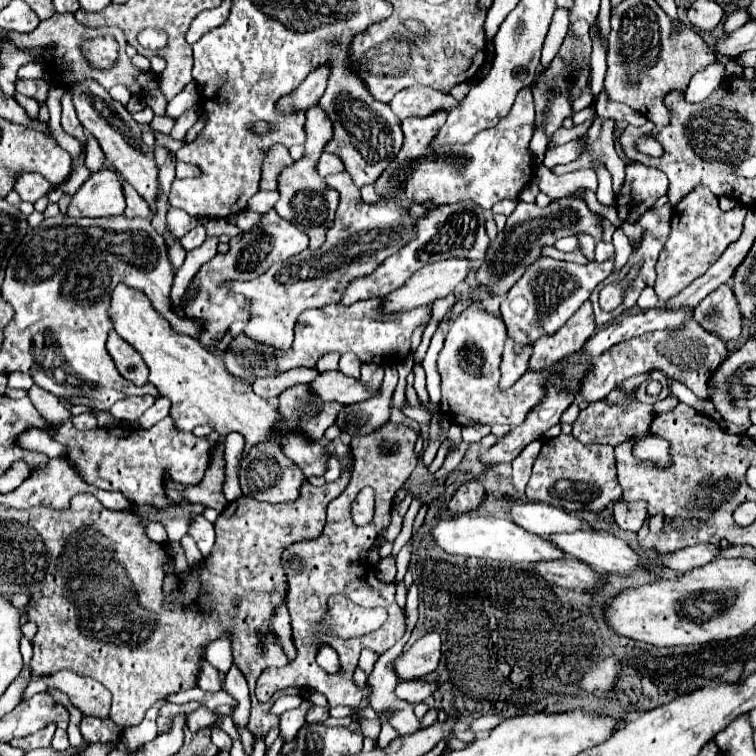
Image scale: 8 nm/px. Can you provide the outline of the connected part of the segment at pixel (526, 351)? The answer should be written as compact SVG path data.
M507 337L500 364L500 370L503 370L503 376L501 376L501 388L511 386L511 384L513 384L513 382L527 370L531 352L533 352L533 344L527 344L521 352L515 352L515 344L513 344L513 340Z

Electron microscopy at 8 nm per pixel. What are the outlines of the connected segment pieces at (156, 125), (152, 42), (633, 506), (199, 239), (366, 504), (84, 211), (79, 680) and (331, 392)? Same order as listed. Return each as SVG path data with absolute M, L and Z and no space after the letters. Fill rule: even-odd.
M155 116L153 120L151 120L151 126L155 130L163 130L163 133L170 134L175 122L175 118L167 116Z
M147 28L139 33L138 42L145 48L157 50L157 48L163 48L165 46L168 38L163 34L162 30Z
M615 502L615 522L621 530L637 532L647 518L647 502Z
M199 224L199 226L195 226L193 230L189 230L183 238L181 238L181 246L185 248L185 250L191 250L191 248L197 248L197 246L201 246L205 242L205 228Z
M363 488L355 502L351 504L351 520L357 526L367 526L374 518L375 498L373 498L373 488Z
M103 168L95 172L73 196L67 214L101 218L101 216L119 216L125 212L125 194L121 176L113 168Z
M59 672L55 676L31 680L23 698L31 698L33 694L43 692L45 688L59 688L61 692L65 692L73 702L73 706L81 710L83 716L97 716L97 718L109 716L111 694L97 680L75 676L75 672Z
M339 370L319 374L319 378L313 380L309 386L323 400L335 400L339 404L355 404L355 402L361 402L361 400L375 398L379 394L379 390L367 388L361 380L349 378Z

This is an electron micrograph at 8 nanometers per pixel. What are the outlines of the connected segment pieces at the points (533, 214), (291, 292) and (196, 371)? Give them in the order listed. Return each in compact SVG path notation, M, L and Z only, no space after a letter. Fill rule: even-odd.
M561 198L551 202L547 208L537 208L537 204L519 202L513 214L507 218L507 226L499 236L491 242L491 252L487 252L487 260L477 270L477 280L491 288L493 294L507 294L511 284L523 274L527 264L535 262L541 254L543 246L551 246L555 240L563 236L573 236L575 232L587 232L595 240L603 238L603 222L597 212L591 212L587 204L579 198Z
M347 170L327 176L325 182L341 194L335 222L327 232L327 240L319 252L303 250L291 260L273 264L263 276L249 282L231 282L231 290L251 300L253 322L245 334L257 342L277 350L289 350L293 344L293 326L303 310L335 304L343 292L343 284L355 276L371 274L387 256L395 254L413 236L413 220L407 210L395 202L381 200L379 204L363 204L359 188Z
M119 284L113 290L111 304L115 332L135 346L149 366L149 382L155 384L159 394L171 400L169 416L177 430L191 432L199 424L211 424L223 434L239 432L245 436L241 458L249 454L251 446L259 444L273 432L275 422L281 420L277 406L259 398L247 380L229 374L223 360L215 358L213 352L207 352L195 338L173 332L169 322L151 306L143 292Z

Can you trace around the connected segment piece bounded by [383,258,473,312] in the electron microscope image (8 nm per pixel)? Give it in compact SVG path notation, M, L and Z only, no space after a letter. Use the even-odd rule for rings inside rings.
M449 258L449 260L427 264L419 272L415 272L411 276L411 280L407 280L407 284L403 284L403 288L397 288L389 296L385 296L385 306L383 308L385 308L385 312L401 312L401 310L413 310L417 306L431 304L433 300L451 294L453 288L459 282L463 282L471 270L473 268L471 268L471 260L469 258Z

